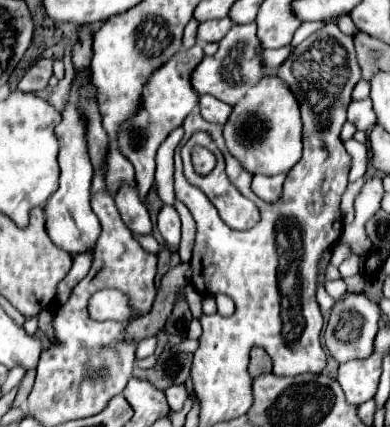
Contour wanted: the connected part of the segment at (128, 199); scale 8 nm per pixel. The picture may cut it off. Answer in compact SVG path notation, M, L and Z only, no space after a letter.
M123 185L123 189L119 189L119 193L113 197L115 205L121 213L123 223L129 227L131 233L135 235L151 235L151 217L147 207L141 203L137 191L129 185Z

